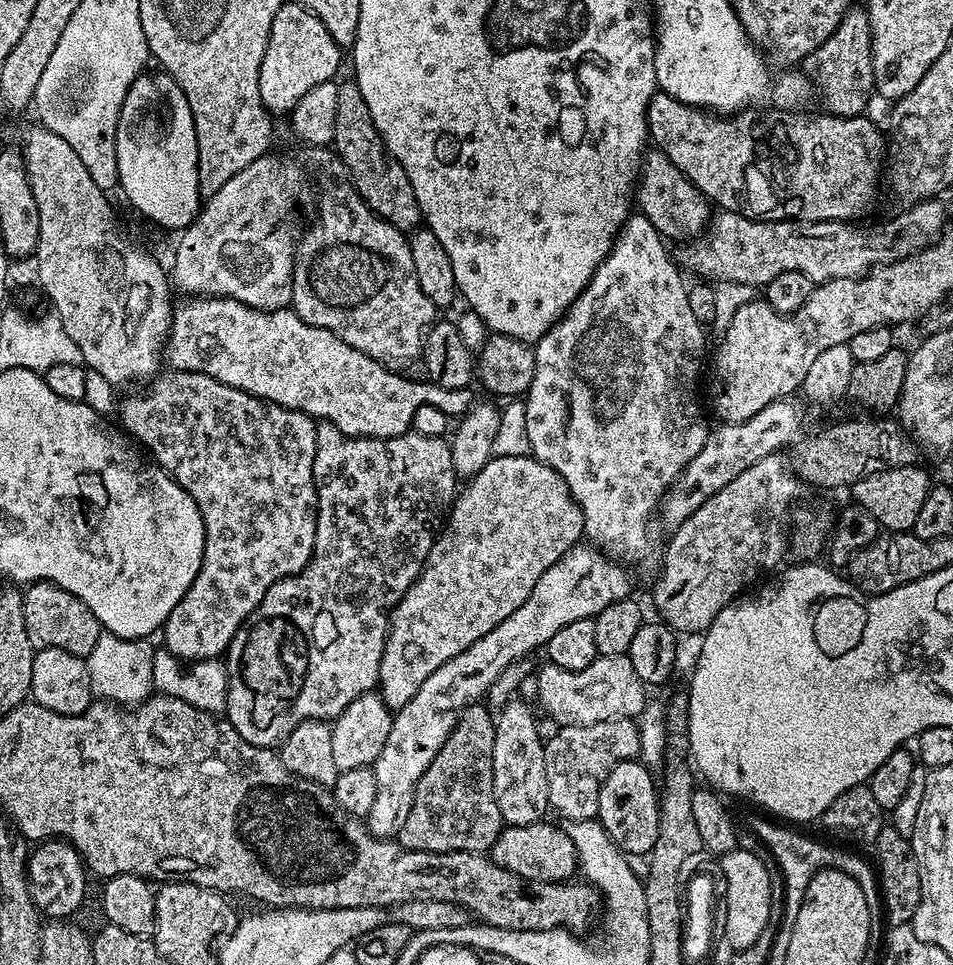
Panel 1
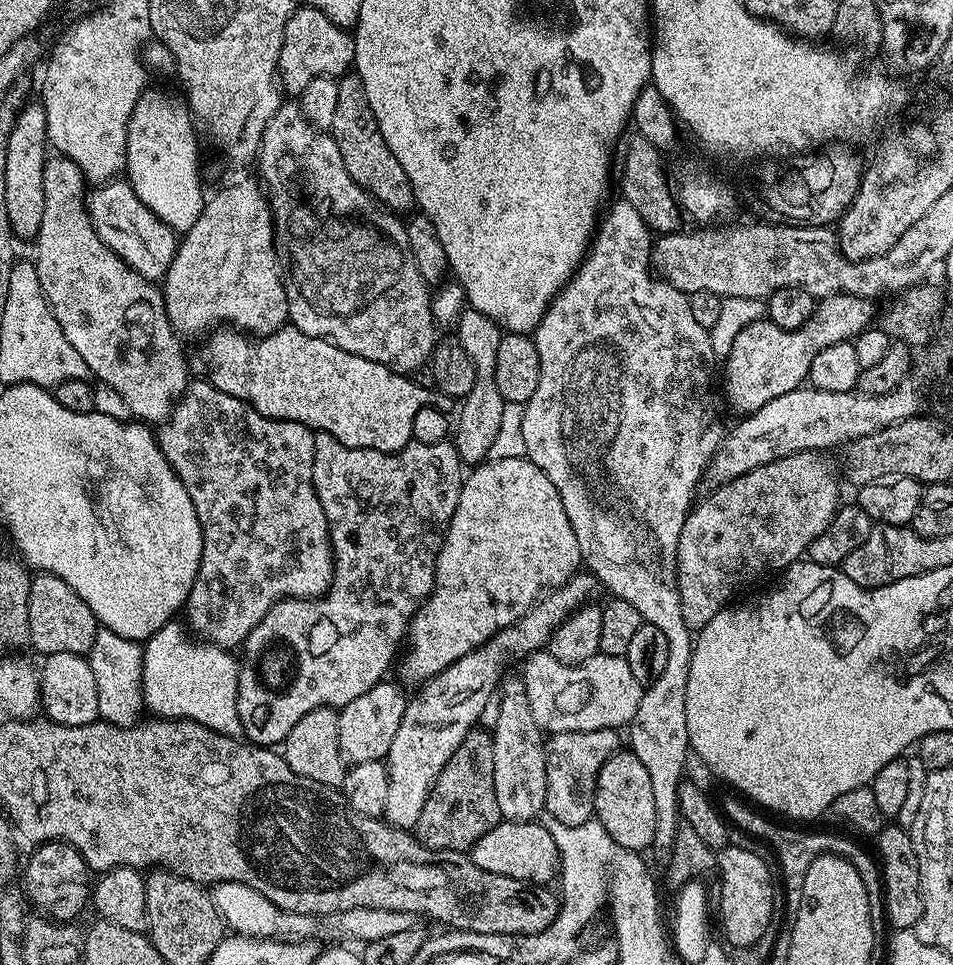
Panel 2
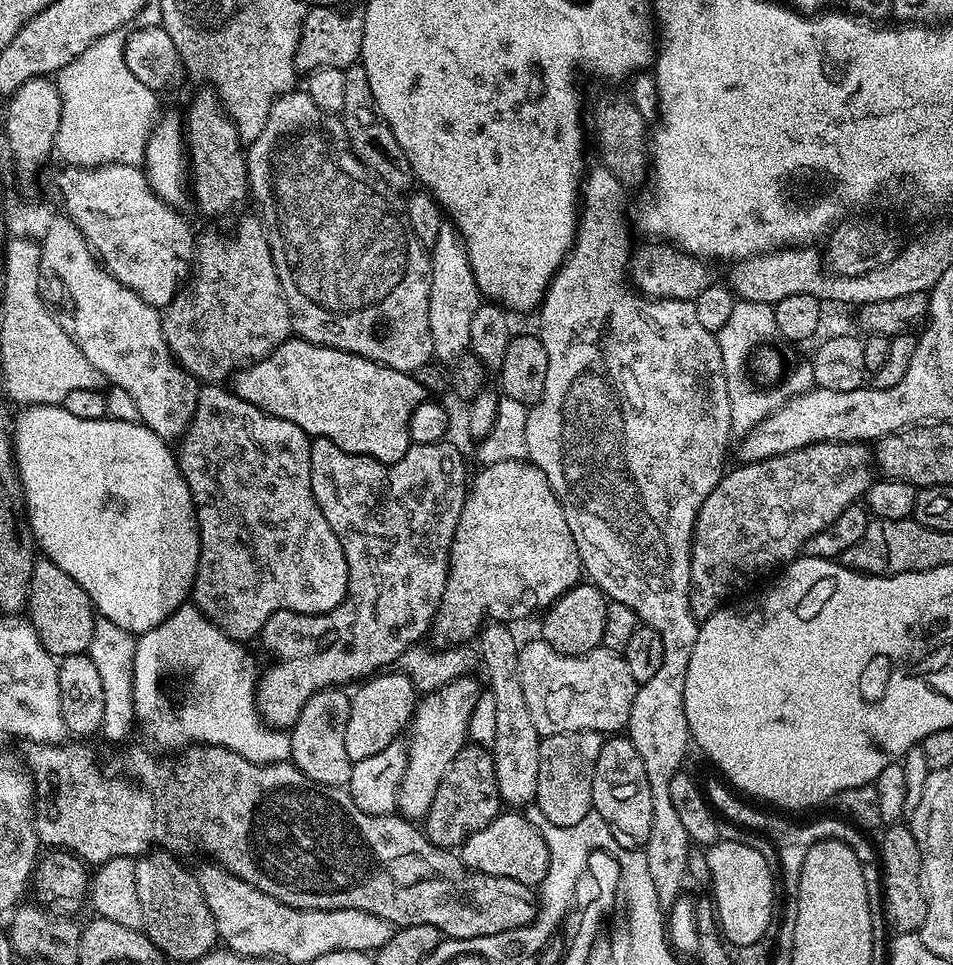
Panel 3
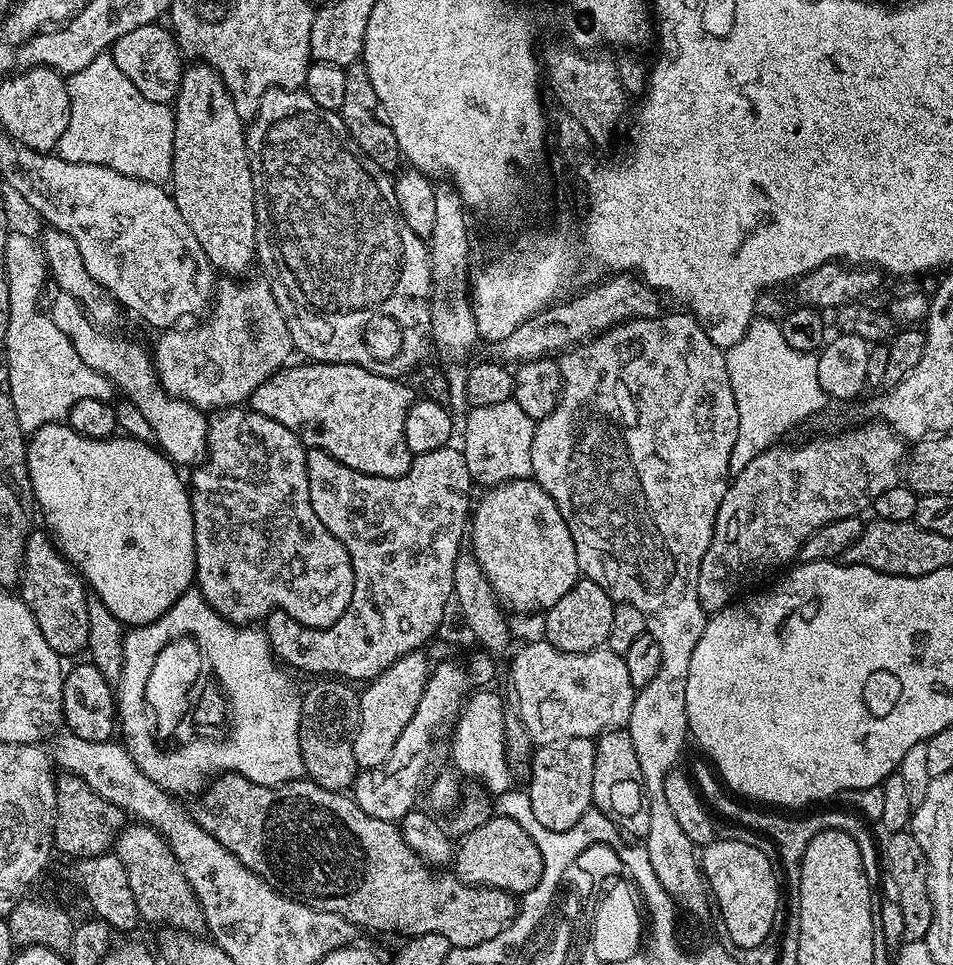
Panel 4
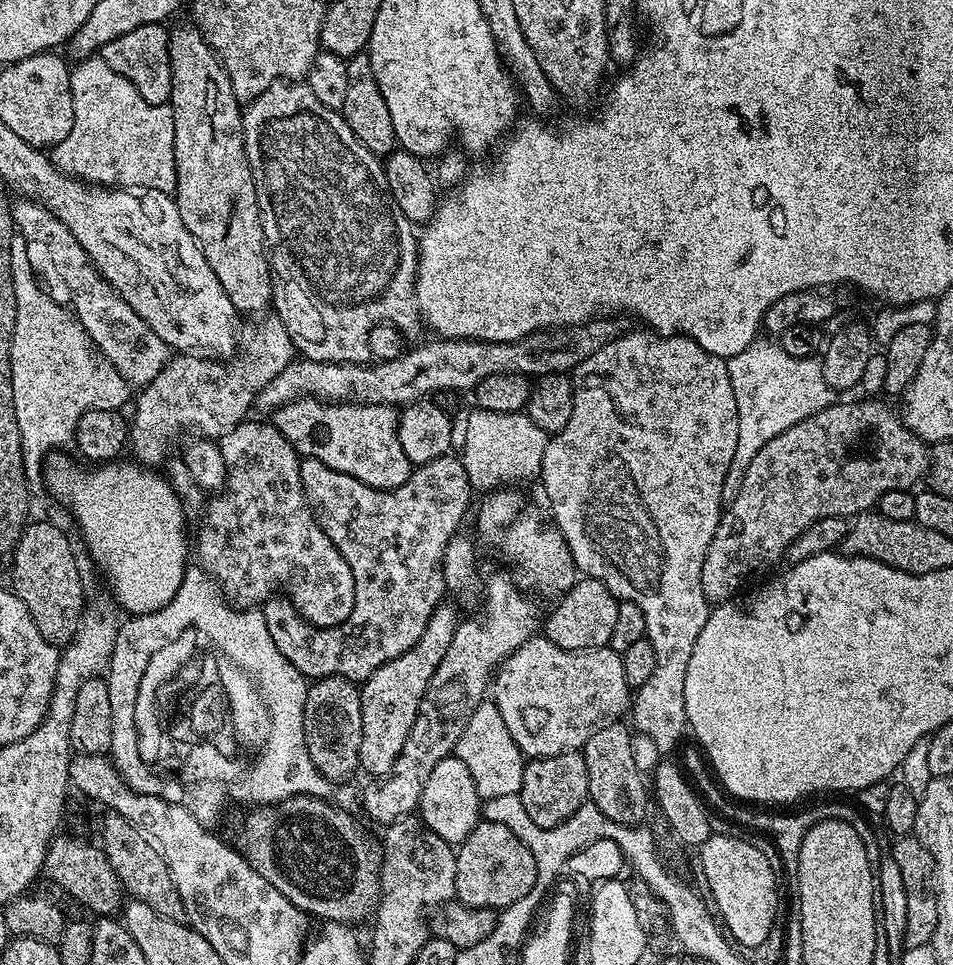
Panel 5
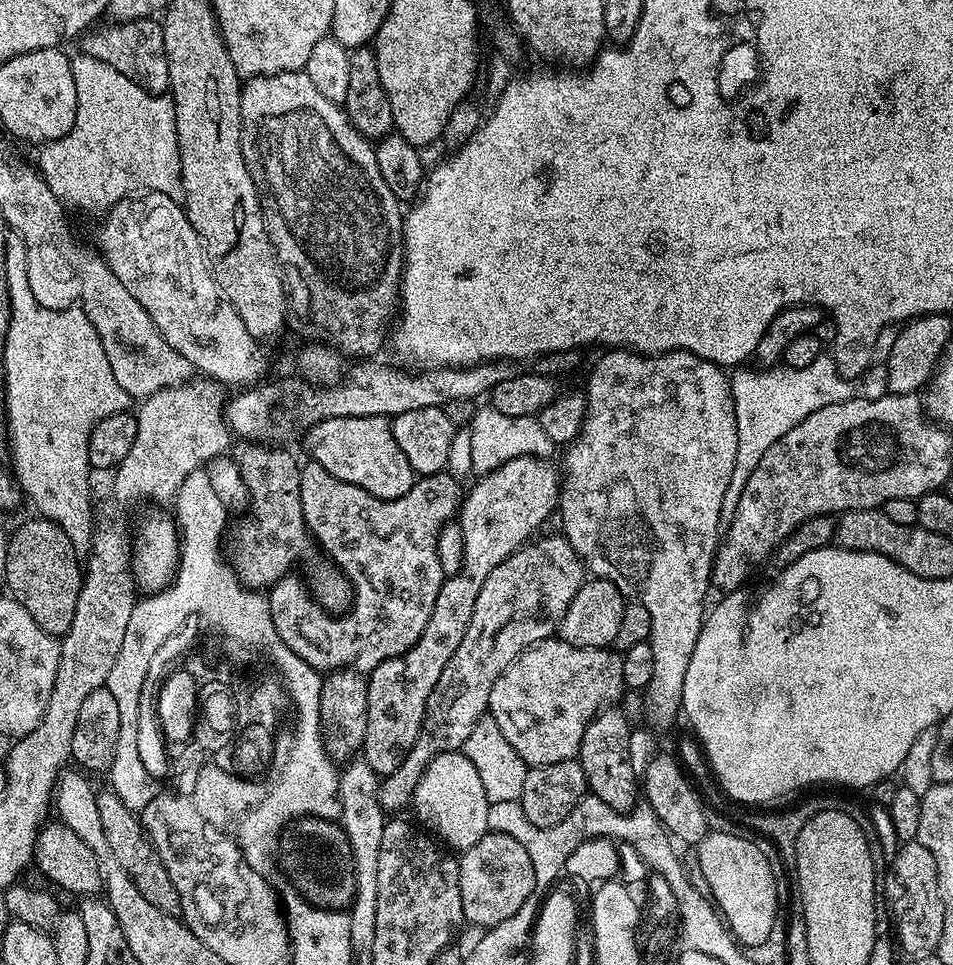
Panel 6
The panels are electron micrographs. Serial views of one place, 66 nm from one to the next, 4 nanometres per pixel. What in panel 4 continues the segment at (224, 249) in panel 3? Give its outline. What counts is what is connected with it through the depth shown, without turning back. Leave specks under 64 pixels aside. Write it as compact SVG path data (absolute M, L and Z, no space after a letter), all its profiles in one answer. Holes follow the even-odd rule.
M228 278L217 287L214 303L210 308L212 317L209 318L208 324L202 325L201 328L192 328L189 332L183 332L183 327L177 326L159 333L160 341L156 344L156 350L154 349L156 376L161 389L169 397L184 400L201 410L234 408L251 401L254 390L258 390L262 382L269 380L293 359L292 335L271 287L267 283L240 283L244 282Z

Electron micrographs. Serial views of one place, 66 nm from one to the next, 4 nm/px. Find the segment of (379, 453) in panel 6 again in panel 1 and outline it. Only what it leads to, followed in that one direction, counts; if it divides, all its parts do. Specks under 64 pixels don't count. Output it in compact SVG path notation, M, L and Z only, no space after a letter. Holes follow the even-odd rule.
M202 296L185 301L185 304L177 303L172 314L172 328L166 343L169 369L206 374L270 404L304 412L317 421L328 420L347 436L394 438L411 429L414 410L418 410L418 406L438 406L448 417L459 418L466 415L474 403L471 387L446 390L431 382L408 381L399 371L384 368L374 362L374 358L346 346L346 342L330 334L330 330L310 326L291 307L263 312L221 296Z

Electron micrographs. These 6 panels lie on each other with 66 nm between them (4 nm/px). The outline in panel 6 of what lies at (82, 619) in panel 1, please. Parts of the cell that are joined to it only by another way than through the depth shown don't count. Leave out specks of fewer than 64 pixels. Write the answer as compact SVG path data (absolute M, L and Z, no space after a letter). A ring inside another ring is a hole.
M35 519L26 521L16 533L9 535L3 583L12 599L24 607L26 614L30 614L46 634L63 638L74 622L74 606L78 606L82 560L76 557L78 548L72 537L54 522Z

